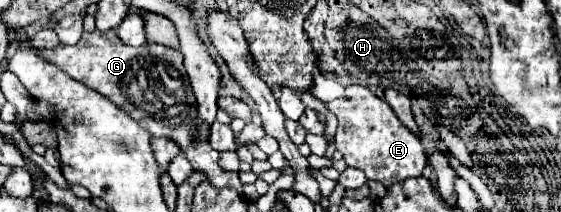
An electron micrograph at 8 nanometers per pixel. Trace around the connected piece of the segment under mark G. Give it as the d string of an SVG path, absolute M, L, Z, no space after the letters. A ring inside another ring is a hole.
M94 30L94 32L84 32L80 42L74 46L58 44L56 48L40 50L40 54L42 54L42 58L48 58L48 62L60 66L60 70L64 70L74 80L84 82L88 88L100 92L110 102L124 108L152 136L172 138L186 154L192 168L204 172L208 176L208 182L212 182L212 186L236 188L242 192L238 174L220 170L218 152L206 140L210 128L204 126L204 130L200 130L200 138L196 142L192 142L192 126L196 126L196 100L194 100L192 88L190 88L184 64L178 62L178 50L166 48L162 44L152 44L152 46L142 44L142 46L134 48L134 46L120 42L120 38L116 38L114 30L108 30L108 32ZM146 64L152 64L158 70L158 74L170 76L170 80L162 78L162 82L158 86L154 82L154 78L150 76L152 66L146 66Z

